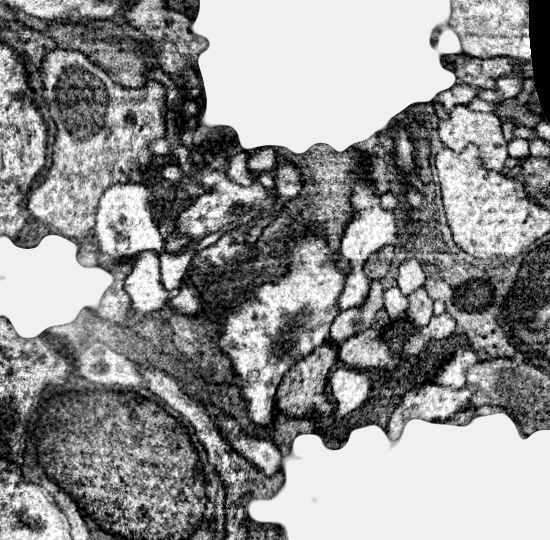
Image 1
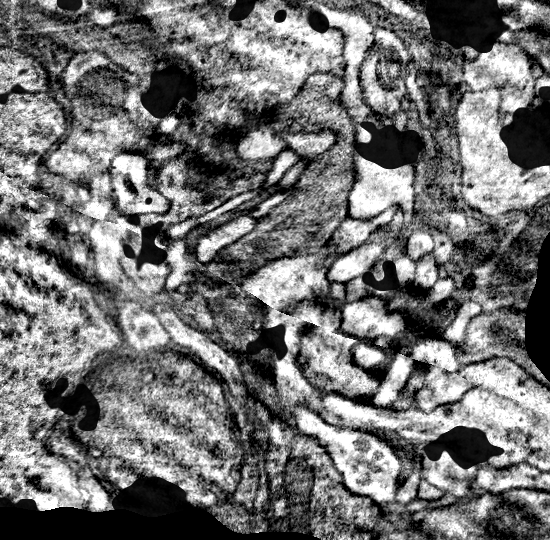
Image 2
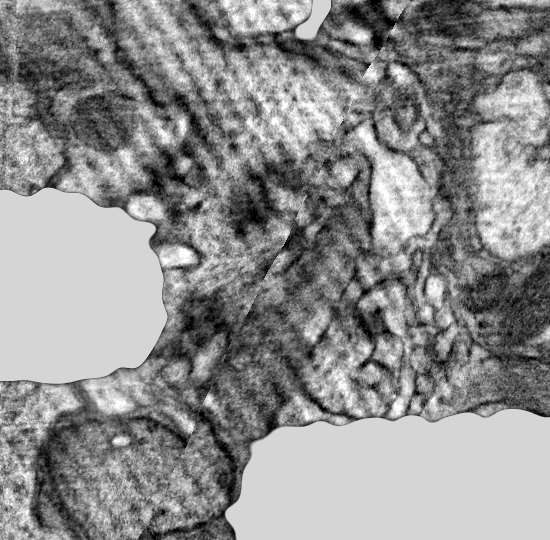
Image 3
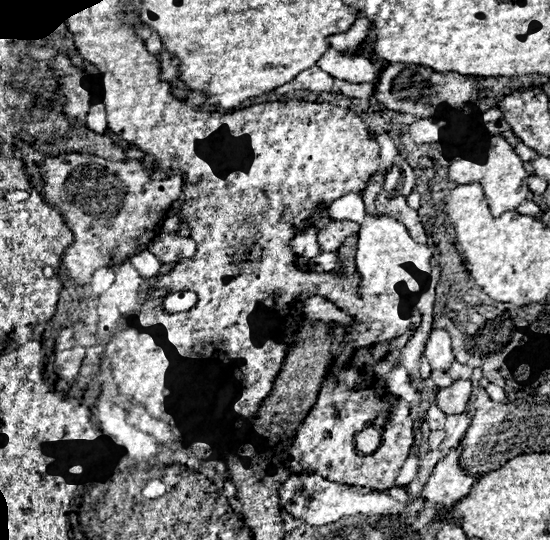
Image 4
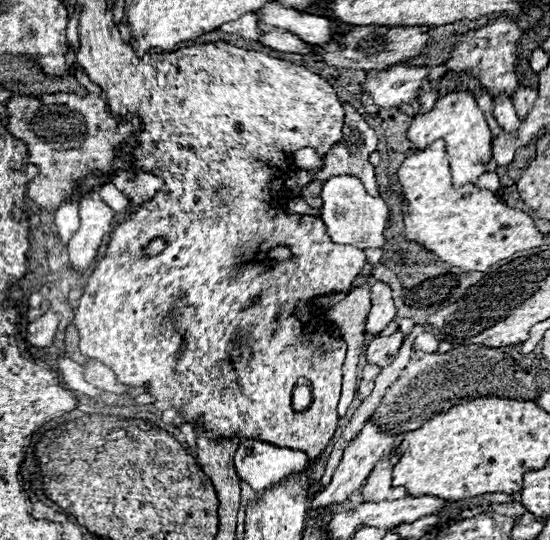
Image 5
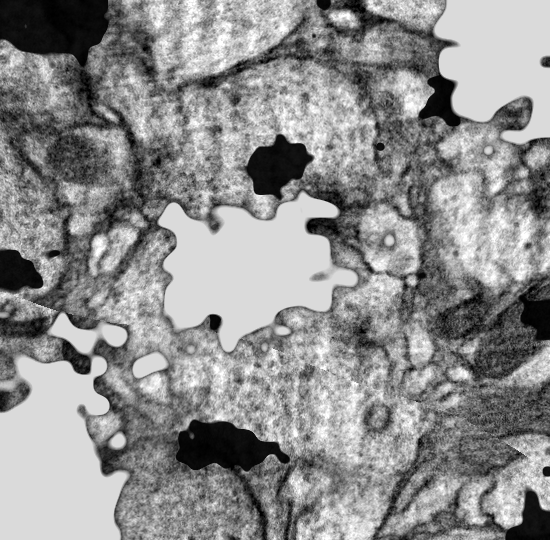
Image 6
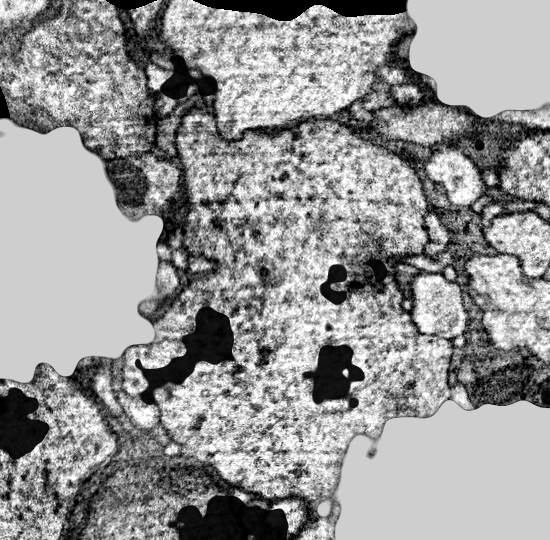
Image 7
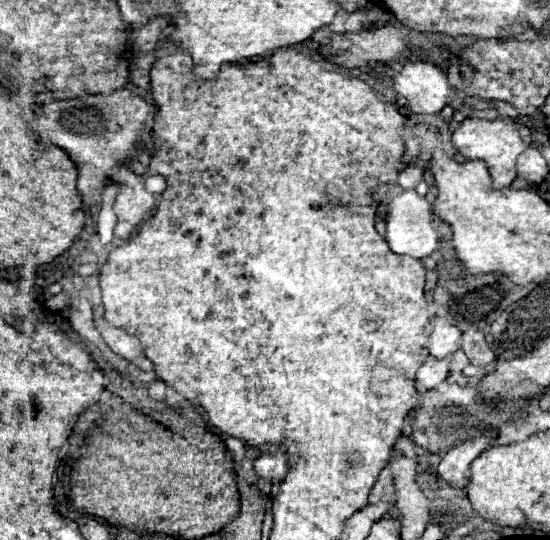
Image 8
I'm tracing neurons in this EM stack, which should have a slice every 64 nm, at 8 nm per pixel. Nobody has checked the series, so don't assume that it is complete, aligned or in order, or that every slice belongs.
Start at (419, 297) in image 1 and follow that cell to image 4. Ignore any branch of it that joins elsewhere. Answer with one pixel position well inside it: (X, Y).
(459, 373)

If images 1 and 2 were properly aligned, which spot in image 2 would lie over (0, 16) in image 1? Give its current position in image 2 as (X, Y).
(33, 27)

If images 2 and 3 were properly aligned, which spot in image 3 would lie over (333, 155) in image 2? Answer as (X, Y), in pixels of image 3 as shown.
(355, 190)

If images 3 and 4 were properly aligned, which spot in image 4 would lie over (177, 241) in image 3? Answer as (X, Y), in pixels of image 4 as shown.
(180, 287)

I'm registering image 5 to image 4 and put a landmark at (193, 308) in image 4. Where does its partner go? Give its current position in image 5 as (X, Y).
(164, 254)

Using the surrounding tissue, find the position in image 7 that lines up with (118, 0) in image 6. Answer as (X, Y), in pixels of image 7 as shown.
(194, 42)

